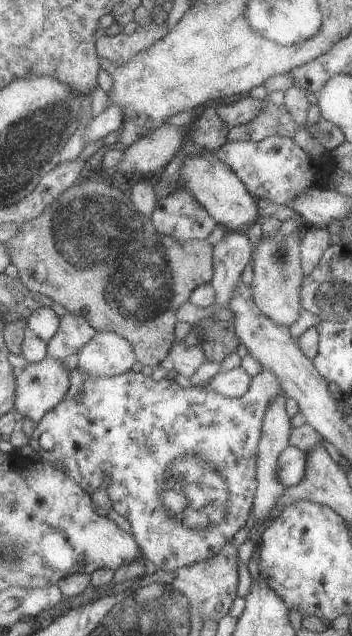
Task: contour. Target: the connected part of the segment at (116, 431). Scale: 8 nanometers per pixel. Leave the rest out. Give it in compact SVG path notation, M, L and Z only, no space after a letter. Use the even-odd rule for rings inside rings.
M77 368L70 370L68 374L68 390L64 394L64 398L60 400L51 410L48 410L42 419L36 424L28 445L36 452L42 462L60 462L63 472L80 486L86 494L90 495L94 490L99 490L100 486L104 486L108 498L112 502L112 509L122 518L130 523L130 533L144 554L156 569L159 570L176 570L184 566L202 562L212 558L214 554L218 554L218 550L232 540L233 535L244 526L248 513L252 509L254 490L256 489L255 461L258 442L261 436L261 428L263 424L264 412L268 408L268 402L274 400L281 393L278 386L278 378L266 370L261 368L260 372L250 378L250 386L248 390L238 396L238 398L229 398L216 394L214 390L208 390L208 386L181 388L169 378L164 377L159 382L154 382L150 377L144 374L127 371L120 375L112 377L90 378L84 372L80 372ZM47 432L54 439L54 447L50 451L42 450L38 445L39 434Z

